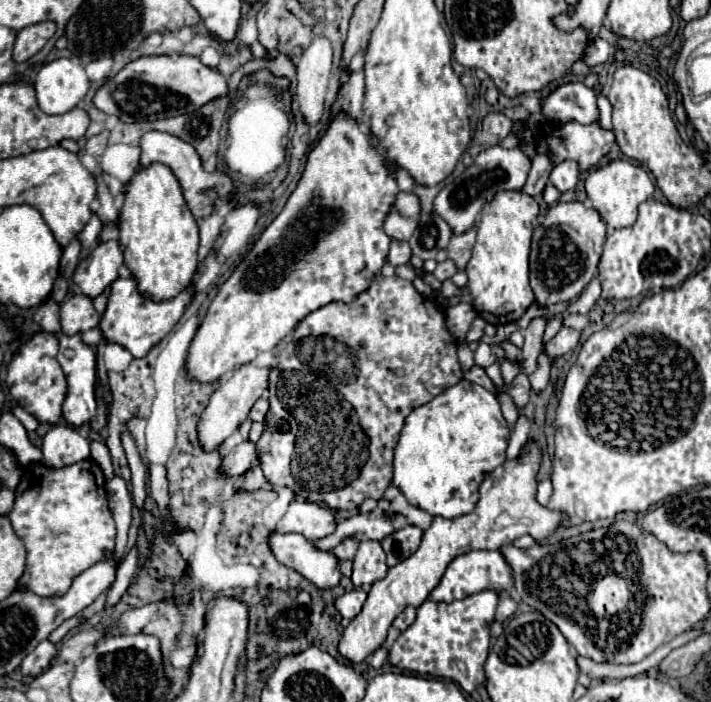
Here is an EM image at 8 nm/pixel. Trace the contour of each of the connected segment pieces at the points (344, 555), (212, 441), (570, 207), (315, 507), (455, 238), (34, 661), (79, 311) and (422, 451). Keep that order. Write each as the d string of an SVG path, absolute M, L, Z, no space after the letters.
M348 537L348 539L340 541L340 543L338 543L338 545L332 549L332 553L334 553L334 555L340 559L340 561L344 561L344 559L354 559L358 545L360 545L360 541L358 541L358 539Z
M254 363L240 365L234 369L220 385L220 389L210 397L208 407L202 413L202 419L198 423L198 437L206 451L212 451L216 445L220 445L226 437L230 437L242 421L248 419L248 413L252 405L268 391L268 375L270 367L256 367Z
M580 201L552 205L532 237L530 285L536 295L536 303L556 305L578 299L598 271L604 239L606 223L596 209L584 207Z
M310 501L290 503L286 515L278 521L280 533L302 533L310 541L318 541L336 531L334 513L328 507Z
M474 225L474 227L470 227L468 231L464 231L460 235L454 233L448 247L446 247L448 257L456 263L458 269L464 269L470 255L472 255L472 247L474 247L474 241L476 241L476 231L478 231L478 227Z
M42 641L30 655L26 655L26 659L20 665L20 671L28 677L36 677L42 673L42 669L48 667L48 663L52 663L52 659L56 657L56 645L52 645L50 641Z
M86 295L66 297L60 303L60 329L64 335L78 335L98 327L100 315L96 313L92 299Z
M462 379L406 417L394 453L392 483L418 509L446 519L466 515L478 501L482 477L506 461L508 441L510 427L494 393Z

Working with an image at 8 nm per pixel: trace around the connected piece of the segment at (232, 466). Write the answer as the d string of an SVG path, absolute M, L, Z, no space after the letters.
M244 441L224 457L222 469L228 475L242 475L248 471L248 467L254 465L256 459L258 459L258 445L254 441Z

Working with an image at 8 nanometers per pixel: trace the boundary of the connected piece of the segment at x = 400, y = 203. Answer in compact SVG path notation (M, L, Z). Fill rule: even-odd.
M398 193L390 215L384 221L384 231L398 241L408 241L420 221L420 199L414 193Z

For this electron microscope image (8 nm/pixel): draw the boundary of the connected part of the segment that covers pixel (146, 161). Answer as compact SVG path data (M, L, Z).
M162 131L144 133L144 135L142 135L142 141L140 141L140 147L142 147L142 157L140 157L140 163L142 163L142 165L150 165L152 161L160 161L160 163L168 165L168 167L174 171L176 179L180 181L180 185L182 185L182 189L184 189L184 197L186 197L186 201L188 201L188 207L190 207L194 219L198 219L198 217L200 217L200 219L202 219L202 217L210 217L210 215L216 211L216 205L214 205L214 201L216 201L216 191L208 191L208 189L216 187L220 179L228 179L228 177L224 177L224 175L226 175L224 171L216 169L216 171L208 173L208 171L202 167L202 159L200 159L200 155L196 155L196 149L194 149L190 143L186 143L186 141L182 141L180 137L174 137L174 135L170 135L170 133L162 133Z

